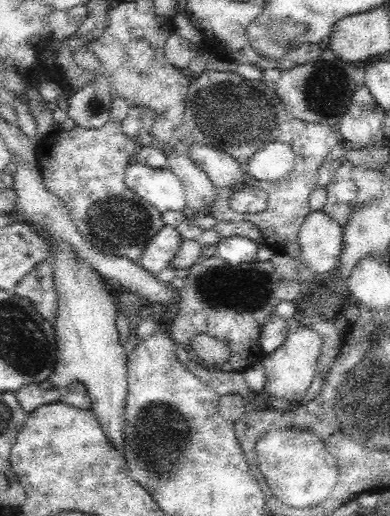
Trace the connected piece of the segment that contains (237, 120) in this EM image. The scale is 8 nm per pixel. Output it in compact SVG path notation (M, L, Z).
M204 69L199 76L191 77L191 83L185 98L185 115L178 129L177 143L162 143L152 137L150 130L152 124L154 124L154 118L154 111L146 108L144 114L142 114L140 132L138 136L135 136L136 142L138 142L140 148L151 146L160 149L166 155L172 153L184 153L184 155L187 155L189 146L198 143L220 148L220 150L228 152L230 156L234 157L244 166L252 155L262 153L264 146L268 143L280 141L284 142L284 144L290 144L294 151L294 166L284 177L273 181L259 181L248 178L242 184L244 187L258 187L266 192L268 196L268 207L264 212L256 215L245 214L243 216L232 211L230 209L230 200L234 196L233 191L217 188L218 198L216 198L214 208L212 208L212 217L217 221L235 220L239 222L239 220L245 219L260 229L260 233L264 237L263 245L272 249L274 253L288 254L288 256L294 257L297 261L300 260L299 256L301 255L302 248L298 243L298 236L306 216L311 214L309 201L312 191L317 188L318 170L322 166L326 155L339 143L333 126L320 122L306 122L292 116L287 102L282 100L275 91L275 83L269 84L266 81L262 81L262 79L248 80L242 78L238 72L222 72L207 69Z

